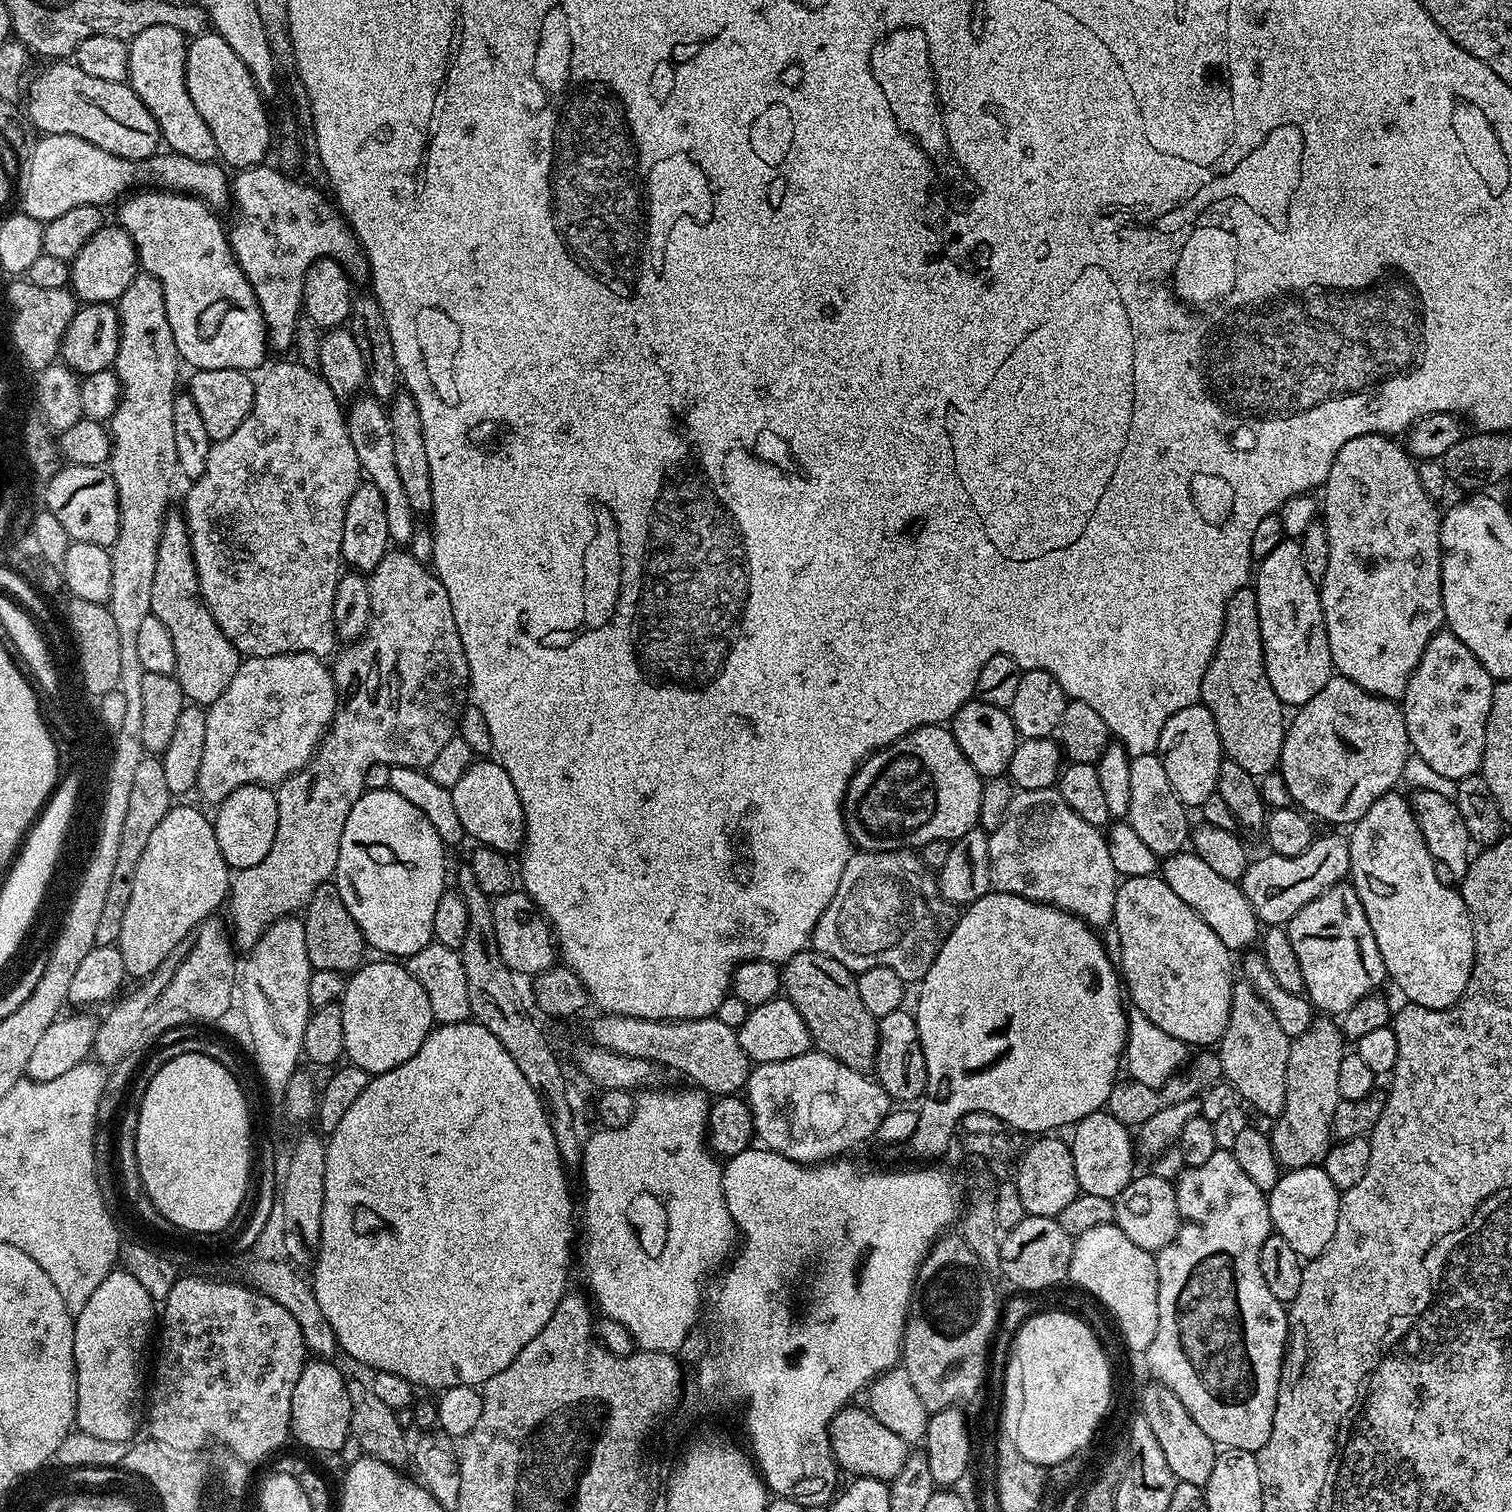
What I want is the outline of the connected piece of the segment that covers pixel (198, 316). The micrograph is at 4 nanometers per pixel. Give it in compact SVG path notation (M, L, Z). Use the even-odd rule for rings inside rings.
M133 191L119 205L118 223L126 230L126 234L130 234L141 269L158 278L162 284L162 294L166 298L166 318L170 318L170 330L174 330L174 342L180 351L181 361L187 367L189 364L192 370L233 368L251 373L252 368L258 367L264 355L270 352L268 328L264 324L258 298L228 244L225 225L220 225L216 217L219 215L198 197L186 196L183 192L140 191Z

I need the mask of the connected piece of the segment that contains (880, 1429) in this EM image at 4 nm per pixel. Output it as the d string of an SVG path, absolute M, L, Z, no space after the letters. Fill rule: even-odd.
M845 1406L828 1427L828 1441L832 1447L832 1459L841 1469L852 1472L853 1477L872 1476L876 1480L890 1482L906 1466L910 1451L909 1441L903 1440L894 1430L882 1426L880 1417L872 1415L867 1407Z

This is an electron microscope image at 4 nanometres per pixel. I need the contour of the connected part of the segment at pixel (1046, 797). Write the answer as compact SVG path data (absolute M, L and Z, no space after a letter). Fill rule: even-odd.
M1055 787L1017 791L1002 826L990 833L988 841L995 891L1053 904L1096 930L1112 924L1118 877L1105 833L1077 814Z

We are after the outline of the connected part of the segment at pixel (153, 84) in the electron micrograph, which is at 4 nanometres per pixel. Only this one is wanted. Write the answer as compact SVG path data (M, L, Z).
M150 26L128 44L126 83L142 98L146 110L154 114L160 127L160 139L179 156L195 160L217 159L214 134L198 114L186 88L186 54L189 41L174 26Z

